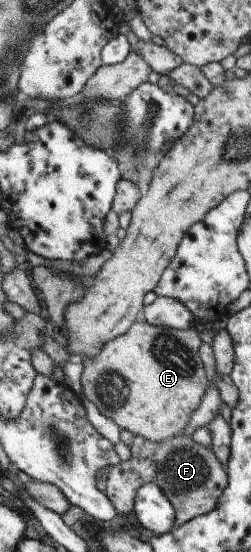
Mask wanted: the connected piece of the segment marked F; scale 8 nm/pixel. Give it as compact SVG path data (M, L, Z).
M187 434L175 436L163 443L152 442L136 436L131 444L131 455L139 459L150 459L158 465L157 484L169 495L176 509L174 529L197 516L213 511L221 499L230 477L212 446L204 446Z

